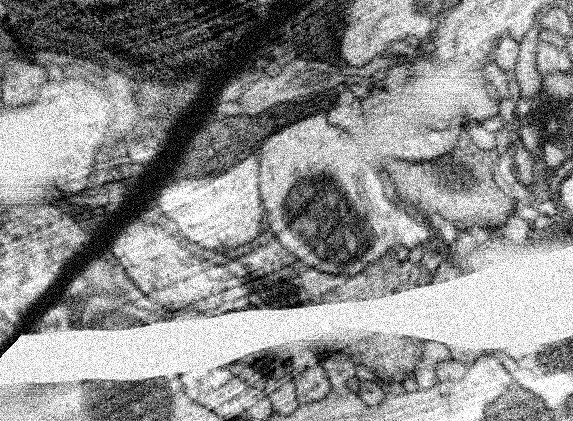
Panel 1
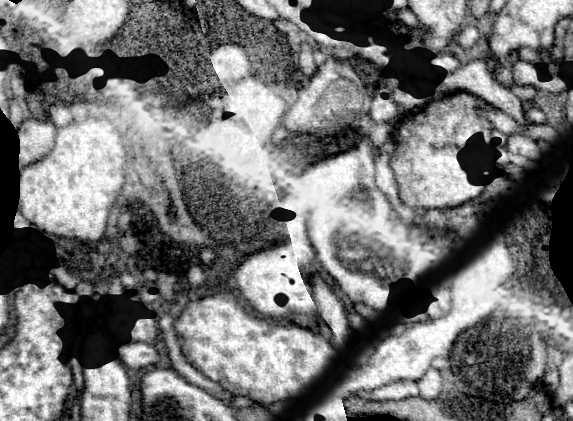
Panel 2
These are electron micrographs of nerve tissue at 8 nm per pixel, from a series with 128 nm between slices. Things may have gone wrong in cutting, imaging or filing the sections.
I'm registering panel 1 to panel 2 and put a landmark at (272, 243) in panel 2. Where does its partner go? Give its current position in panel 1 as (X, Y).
(212, 170)

